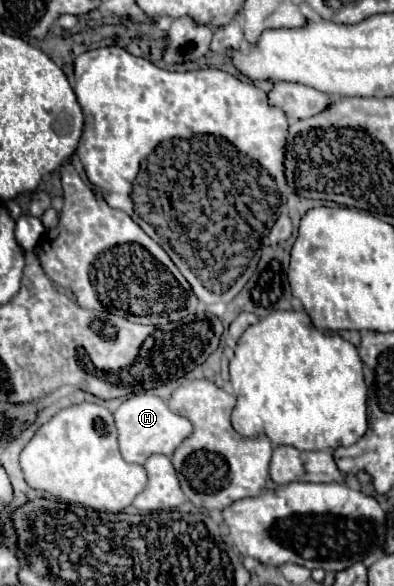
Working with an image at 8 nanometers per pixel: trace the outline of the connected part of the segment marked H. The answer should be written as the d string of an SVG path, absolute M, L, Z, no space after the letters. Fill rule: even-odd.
M132 395L126 399L114 413L116 429L118 429L118 445L124 461L128 463L144 463L150 455L162 453L172 455L174 449L192 433L192 423L168 409L168 405L156 395Z

